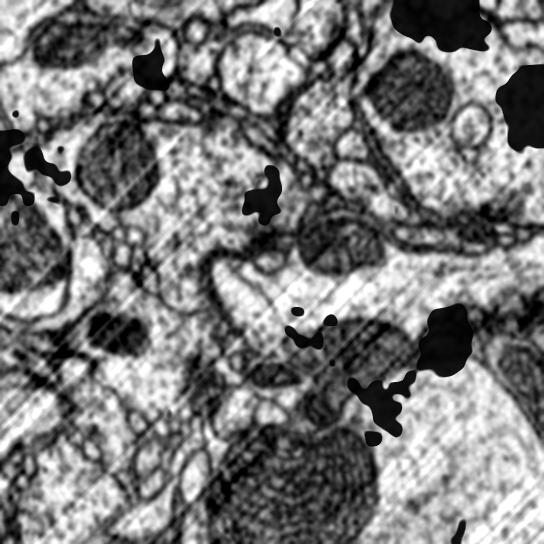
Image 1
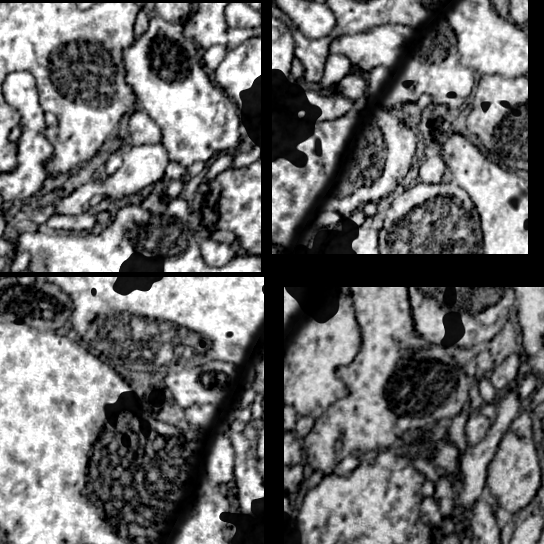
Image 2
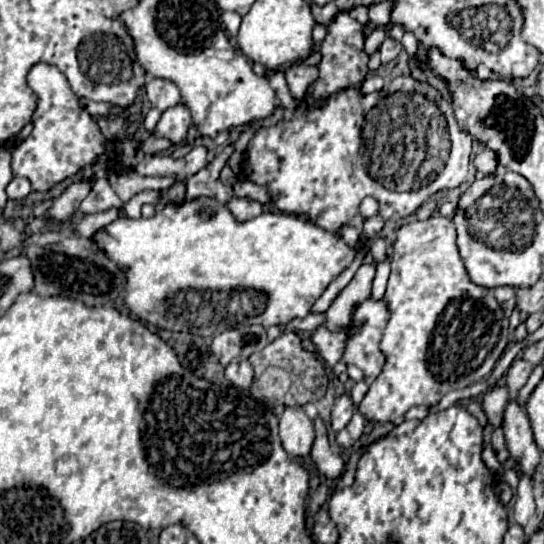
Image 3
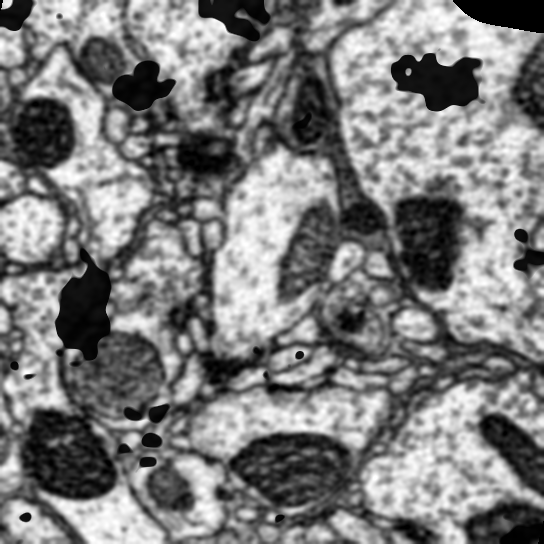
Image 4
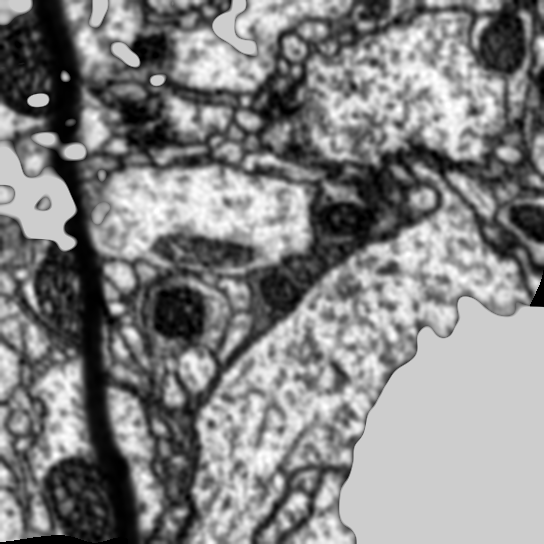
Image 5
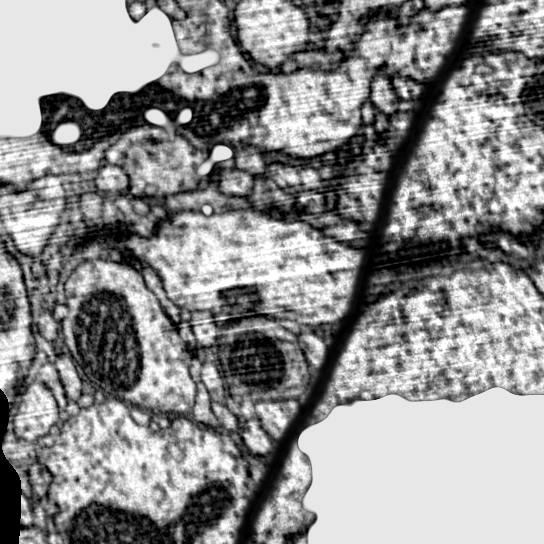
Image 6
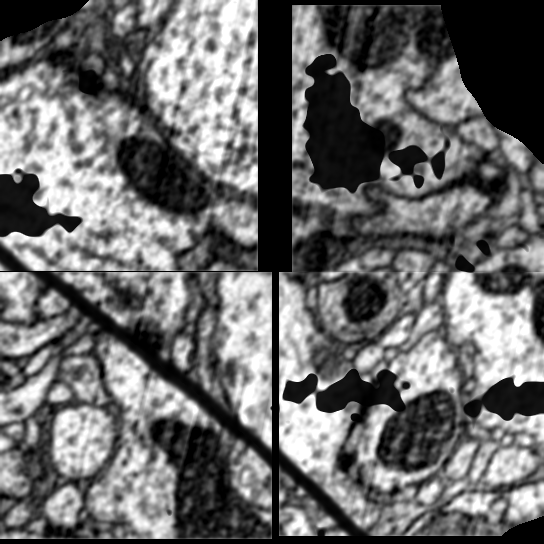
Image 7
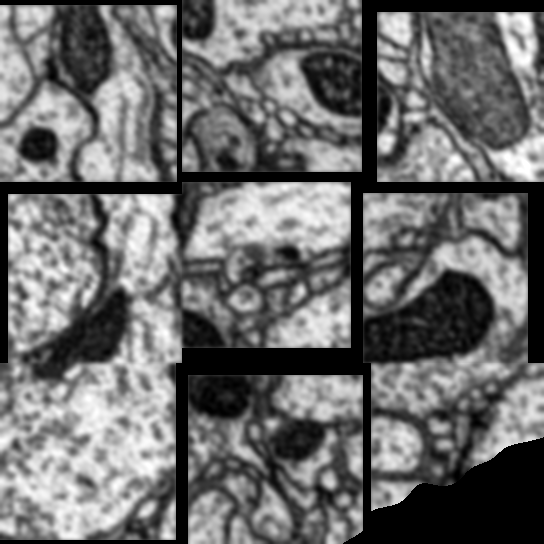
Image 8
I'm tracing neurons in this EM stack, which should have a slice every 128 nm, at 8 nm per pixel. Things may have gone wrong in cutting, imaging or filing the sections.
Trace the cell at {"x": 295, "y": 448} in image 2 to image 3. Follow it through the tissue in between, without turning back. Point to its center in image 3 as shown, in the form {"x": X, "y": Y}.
{"x": 340, "y": 415}

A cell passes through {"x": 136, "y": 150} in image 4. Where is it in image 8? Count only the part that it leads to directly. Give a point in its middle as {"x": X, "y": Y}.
{"x": 272, "y": 518}

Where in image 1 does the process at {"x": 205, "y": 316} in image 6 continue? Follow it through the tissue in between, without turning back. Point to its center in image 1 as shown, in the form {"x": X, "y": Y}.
{"x": 149, "y": 277}

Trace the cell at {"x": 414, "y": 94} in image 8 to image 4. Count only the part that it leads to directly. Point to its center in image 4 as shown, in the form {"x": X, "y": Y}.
{"x": 269, "y": 532}

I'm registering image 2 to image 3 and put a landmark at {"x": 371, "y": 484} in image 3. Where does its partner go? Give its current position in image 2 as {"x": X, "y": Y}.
{"x": 310, "y": 520}

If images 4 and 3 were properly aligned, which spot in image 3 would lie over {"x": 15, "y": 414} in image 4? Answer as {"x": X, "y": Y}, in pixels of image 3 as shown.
{"x": 464, "y": 51}

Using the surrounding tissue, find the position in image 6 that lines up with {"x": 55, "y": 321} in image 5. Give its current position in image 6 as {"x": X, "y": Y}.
{"x": 84, "y": 369}

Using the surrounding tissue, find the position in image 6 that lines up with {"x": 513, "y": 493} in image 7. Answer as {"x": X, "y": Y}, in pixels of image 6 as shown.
{"x": 17, "y": 395}

